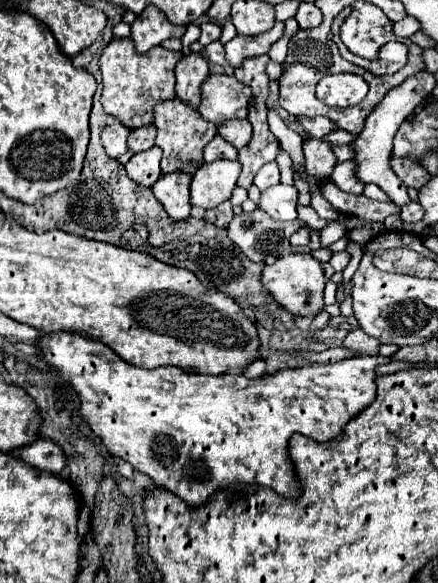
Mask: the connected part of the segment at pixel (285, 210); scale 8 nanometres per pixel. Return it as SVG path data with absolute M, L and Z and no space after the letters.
M275 185L261 193L261 209L277 221L297 219L297 189L289 185Z

